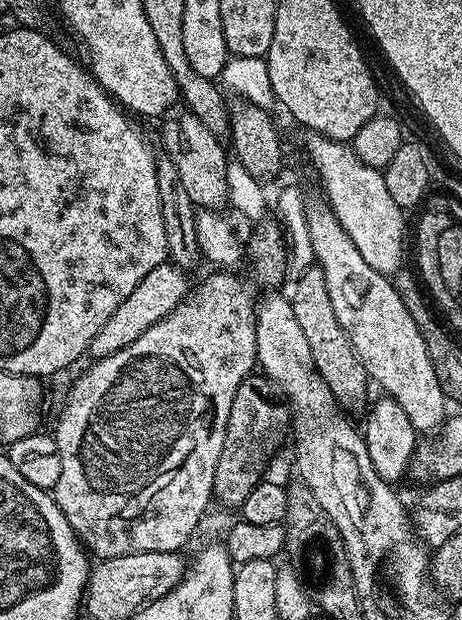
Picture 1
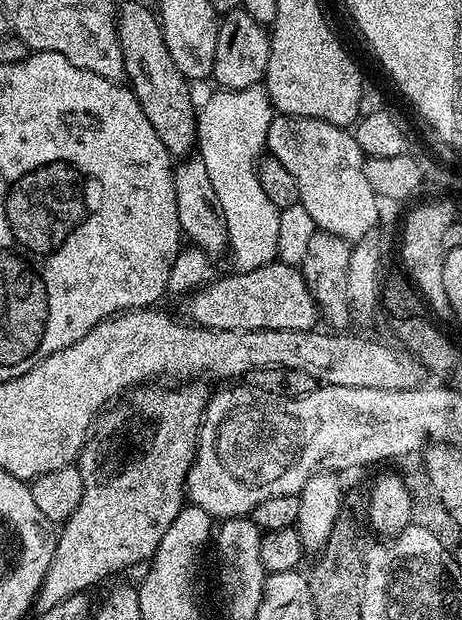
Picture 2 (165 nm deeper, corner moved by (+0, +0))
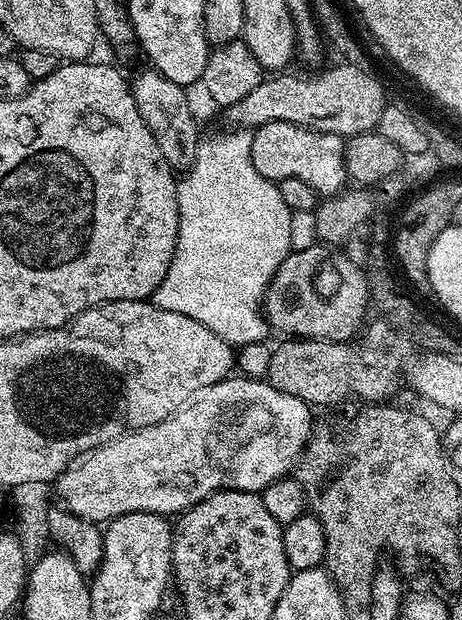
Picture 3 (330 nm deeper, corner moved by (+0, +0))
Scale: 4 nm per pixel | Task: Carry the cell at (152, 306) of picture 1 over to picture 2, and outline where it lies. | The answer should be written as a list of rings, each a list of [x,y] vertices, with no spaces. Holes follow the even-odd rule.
[[[281,262],[263,264],[252,268],[249,272],[237,271],[236,276],[220,276],[200,285],[187,297],[188,316],[195,327],[212,328],[216,332],[234,330],[235,332],[261,332],[262,330],[302,330],[313,331],[318,324],[316,299],[304,281],[304,274],[299,267],[292,267]]]

